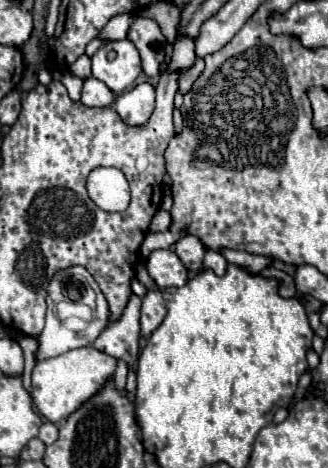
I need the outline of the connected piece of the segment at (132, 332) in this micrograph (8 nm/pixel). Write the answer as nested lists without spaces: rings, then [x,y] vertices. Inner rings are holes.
[[[131,294],[123,314],[111,322],[105,332],[95,340],[95,348],[101,352],[109,352],[109,356],[123,358],[129,364],[129,376],[127,376],[127,392],[133,400],[135,392],[135,372],[131,370],[139,356],[139,312],[141,312],[141,298],[137,294]]]

